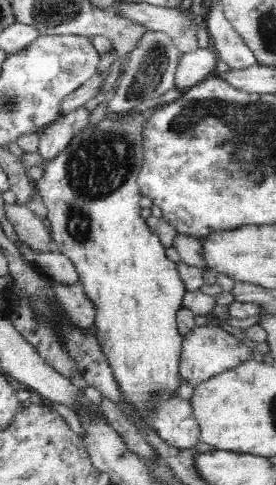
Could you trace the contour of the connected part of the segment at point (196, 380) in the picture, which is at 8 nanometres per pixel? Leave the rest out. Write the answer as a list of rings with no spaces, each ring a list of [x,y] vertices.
[[[196,325],[189,333],[185,333],[180,354],[180,375],[183,379],[187,379],[194,389],[197,389],[199,385],[205,385],[211,377],[254,359],[252,348],[243,344],[239,338],[221,326],[213,325],[201,325],[201,327]]]

